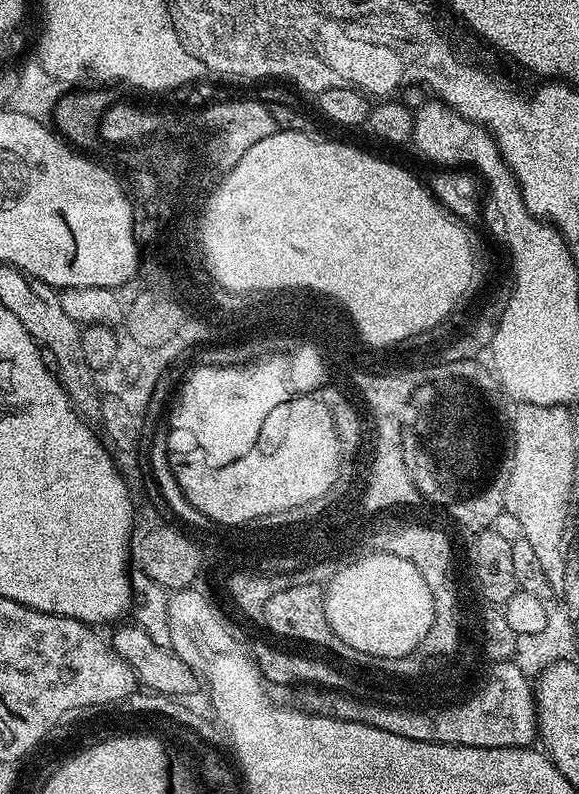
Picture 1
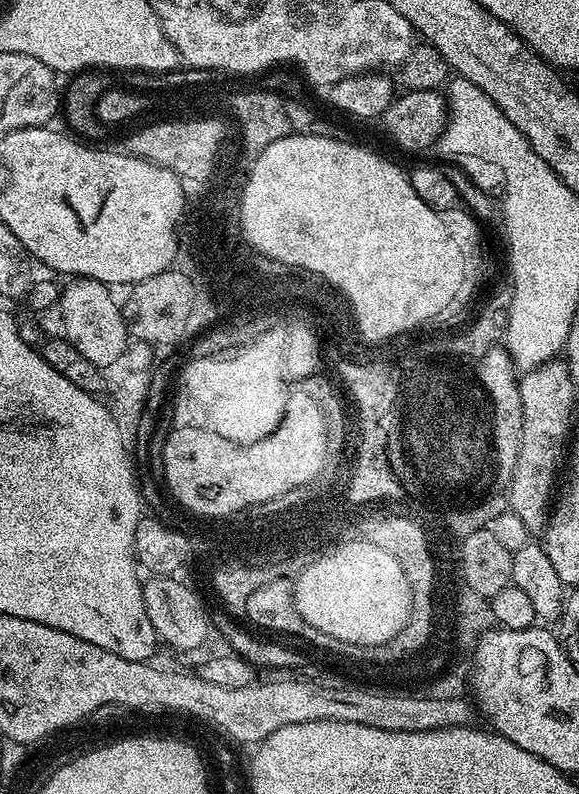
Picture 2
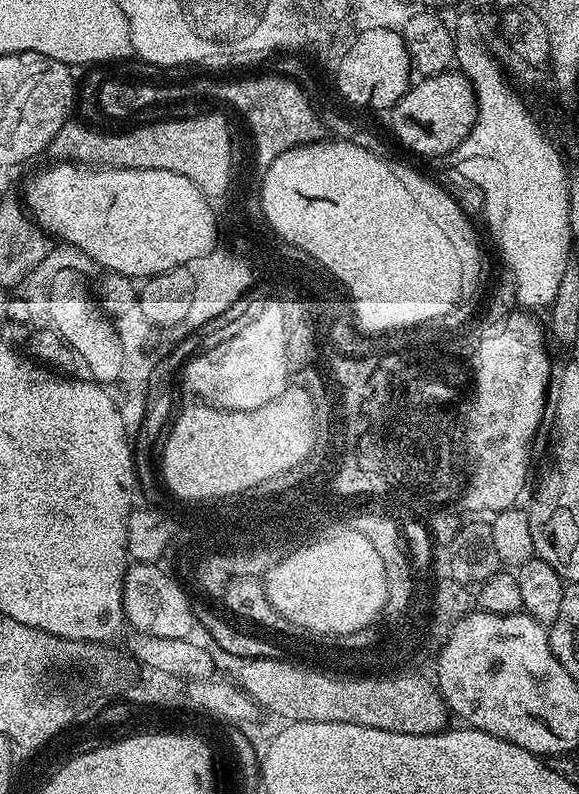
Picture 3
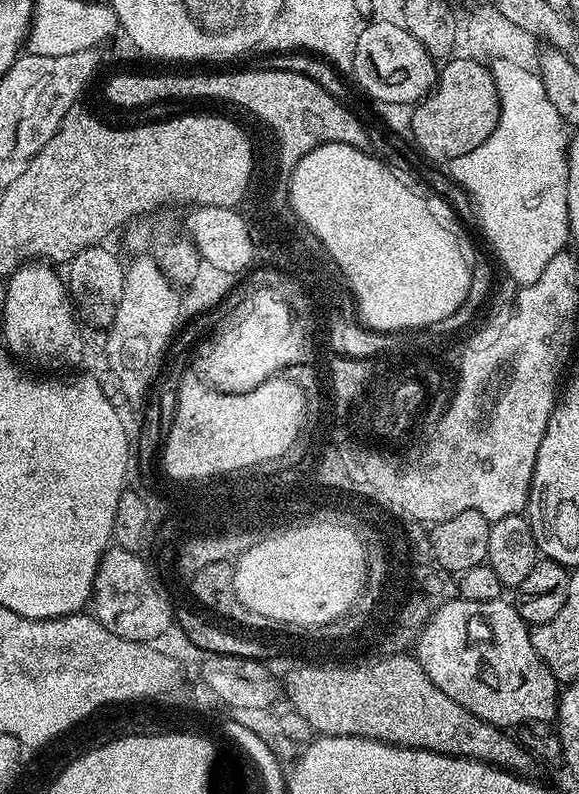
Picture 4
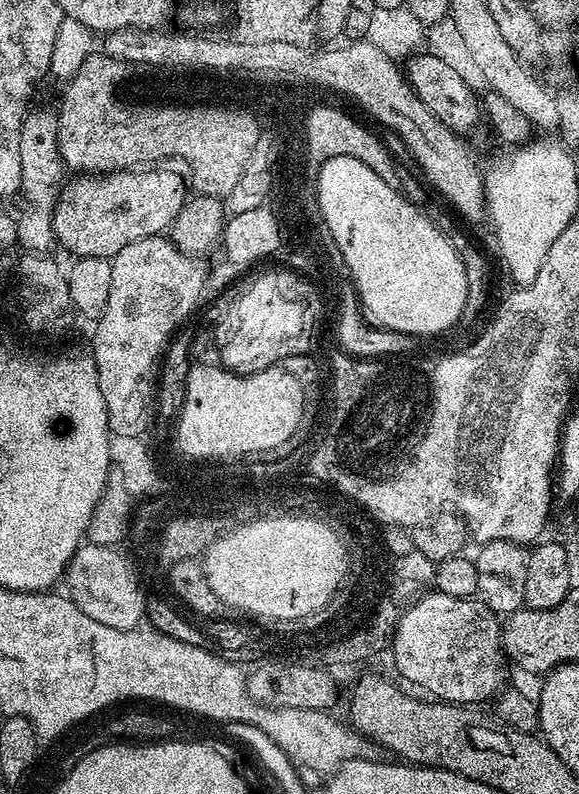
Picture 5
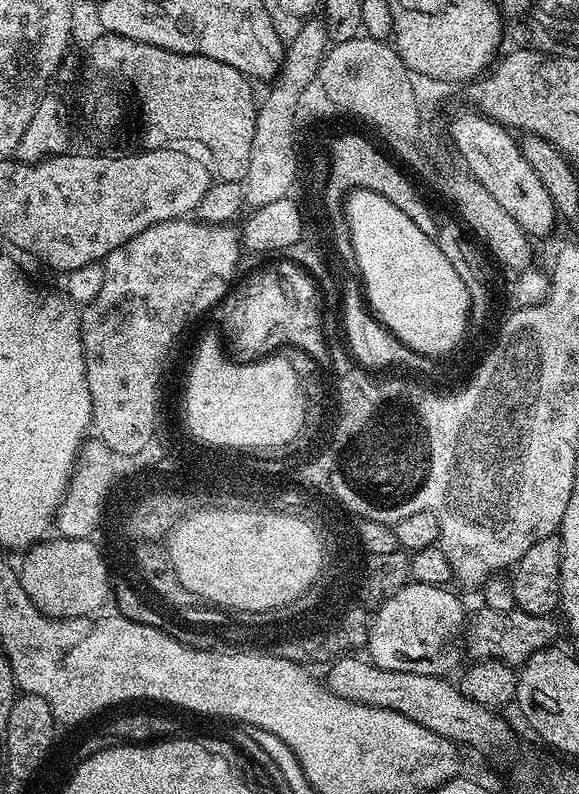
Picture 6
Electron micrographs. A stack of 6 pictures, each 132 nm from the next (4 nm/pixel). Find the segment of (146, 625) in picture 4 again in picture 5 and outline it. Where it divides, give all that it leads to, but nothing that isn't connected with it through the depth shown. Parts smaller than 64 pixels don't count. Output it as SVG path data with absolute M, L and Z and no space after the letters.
M81 543L68 564L67 595L80 607L82 614L94 618L94 622L102 622L102 626L114 626L114 630L139 629L145 619L146 588L144 584L134 587L132 568L124 556L114 554L112 547Z

